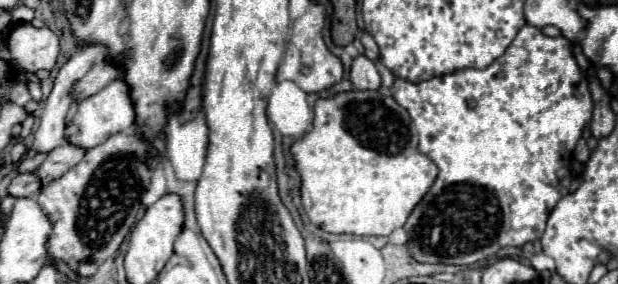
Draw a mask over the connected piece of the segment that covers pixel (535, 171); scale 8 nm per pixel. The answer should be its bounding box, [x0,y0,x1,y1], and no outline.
[391,24,593,264]

